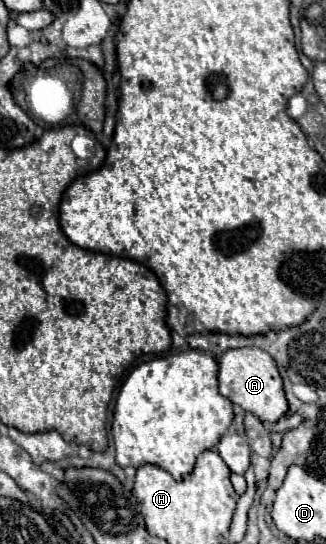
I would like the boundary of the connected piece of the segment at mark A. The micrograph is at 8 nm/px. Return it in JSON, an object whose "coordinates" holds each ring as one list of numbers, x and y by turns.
{"coordinates":[[236,348,226,350,218,358,218,384,220,394,230,398,234,404,242,406,242,410,256,414,264,424,278,422,288,412,288,402,282,388,282,376,276,368,274,358,260,348]]}

